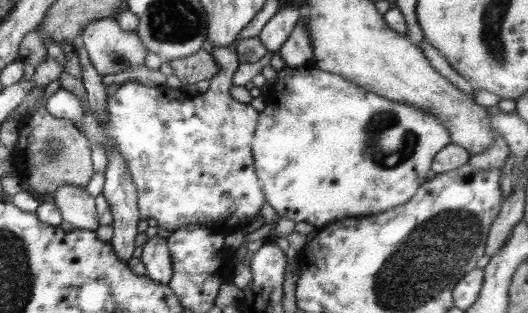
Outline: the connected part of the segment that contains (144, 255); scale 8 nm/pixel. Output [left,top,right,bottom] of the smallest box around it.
[139,236,172,285]

